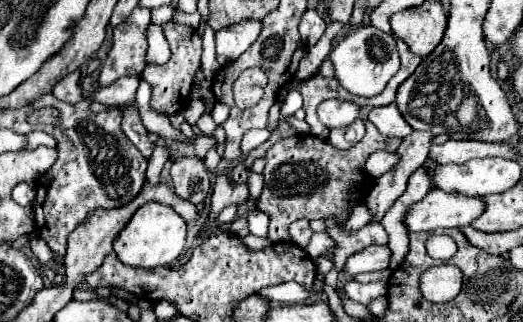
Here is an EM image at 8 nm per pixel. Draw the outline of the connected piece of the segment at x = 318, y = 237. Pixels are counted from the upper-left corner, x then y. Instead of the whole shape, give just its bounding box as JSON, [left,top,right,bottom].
[304,233,336,259]

